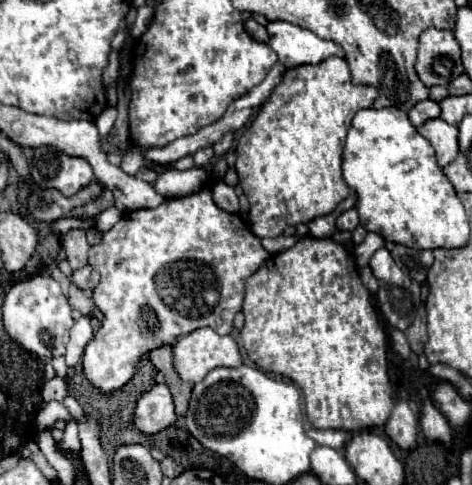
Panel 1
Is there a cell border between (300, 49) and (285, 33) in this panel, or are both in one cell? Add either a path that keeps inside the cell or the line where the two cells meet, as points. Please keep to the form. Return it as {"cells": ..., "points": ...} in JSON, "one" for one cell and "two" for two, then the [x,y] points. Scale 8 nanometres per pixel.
{"cells":"one","points":[[291,44]]}

